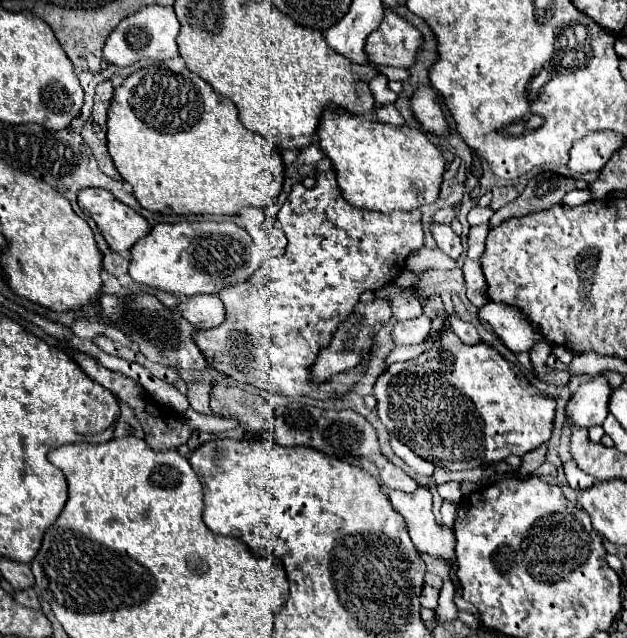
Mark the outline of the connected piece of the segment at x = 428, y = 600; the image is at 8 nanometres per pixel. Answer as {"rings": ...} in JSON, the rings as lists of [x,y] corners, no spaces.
{"rings":[[[424,586],[422,588],[422,596],[420,596],[420,604],[424,606],[424,608],[436,608],[436,602],[438,602],[438,590],[436,588],[432,588],[432,586]]]}

